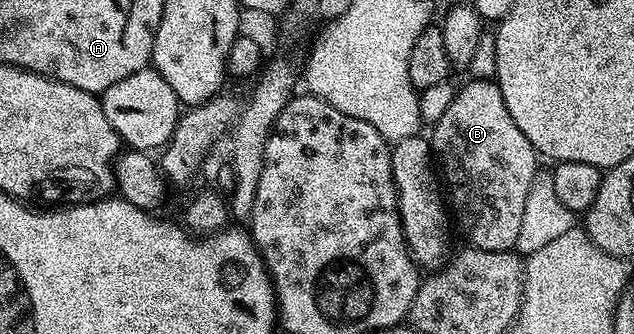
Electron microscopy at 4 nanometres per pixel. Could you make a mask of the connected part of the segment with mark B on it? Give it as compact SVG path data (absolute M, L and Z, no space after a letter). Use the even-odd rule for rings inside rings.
M471 79L468 82L468 85L458 86L449 110L449 119L430 126L431 151L441 170L454 220L456 217L460 227L463 228L463 237L467 240L464 242L476 249L511 251L515 249L517 234L521 232L525 199L529 196L529 187L537 172L535 166L537 154L529 139L521 135L521 127L513 123L513 115L509 115L509 107L505 107L505 99L498 84L491 79Z

